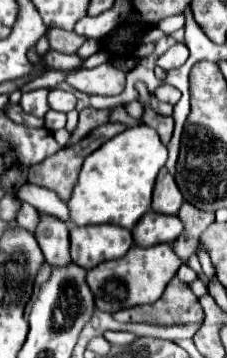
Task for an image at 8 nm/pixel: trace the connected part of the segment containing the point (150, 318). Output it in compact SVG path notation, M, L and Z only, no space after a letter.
M177 277L167 285L163 297L151 305L137 305L113 313L123 323L149 325L191 325L203 321L203 309L191 287Z

